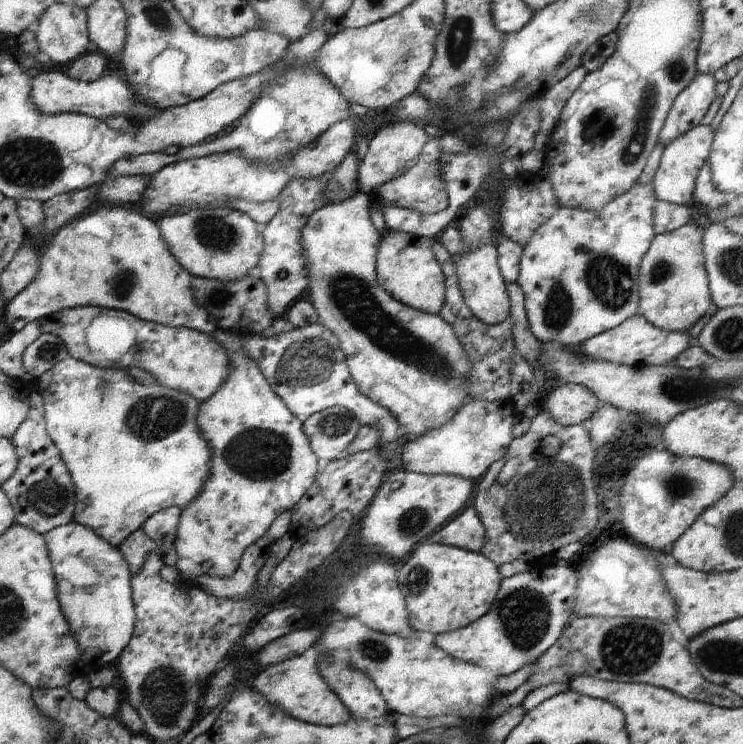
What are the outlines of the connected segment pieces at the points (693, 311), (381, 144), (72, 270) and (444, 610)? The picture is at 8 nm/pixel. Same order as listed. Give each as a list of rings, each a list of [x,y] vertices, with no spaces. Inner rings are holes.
[[[687,224],[674,232],[656,235],[640,263],[638,292],[640,296],[639,314],[652,326],[668,332],[696,331],[706,319],[705,314],[713,303],[705,269],[703,230],[694,224]]]
[[[394,121],[385,128],[382,127],[369,143],[368,152],[358,167],[359,191],[367,194],[376,186],[399,177],[406,169],[409,169],[422,154],[424,144],[430,137],[421,125],[414,122]]]
[[[95,205],[90,210],[86,210],[84,214],[79,217],[73,218],[70,222],[67,222],[63,227],[60,227],[52,234],[52,238],[46,244],[46,250],[40,253],[40,270],[36,274],[36,278],[19,292],[9,303],[6,305],[5,315],[3,318],[4,324],[6,324],[9,332],[11,331],[12,323],[16,320],[26,320],[26,322],[36,321],[39,318],[52,316],[56,312],[61,310],[70,310],[76,307],[106,307],[109,309],[116,309],[120,311],[126,311],[141,318],[145,321],[155,322],[164,326],[174,328],[192,328],[192,330],[198,330],[198,332],[204,332],[204,334],[212,335],[212,332],[216,330],[217,324],[212,317],[202,306],[196,306],[196,298],[192,296],[192,284],[190,284],[190,278],[192,275],[178,264],[178,261],[172,256],[172,252],[168,250],[166,246],[166,240],[163,240],[162,234],[160,234],[160,228],[156,224],[156,219],[144,212],[138,212],[138,210],[130,209],[130,206],[125,205]]]
[[[427,540],[397,570],[397,581],[408,609],[408,624],[429,638],[464,628],[482,618],[497,598],[501,579],[498,565],[482,553]]]

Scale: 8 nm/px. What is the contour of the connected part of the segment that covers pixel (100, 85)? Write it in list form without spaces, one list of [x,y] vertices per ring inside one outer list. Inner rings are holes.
[[[48,70],[40,72],[30,80],[30,96],[38,112],[42,114],[60,114],[60,113],[82,113],[86,116],[105,120],[110,117],[127,116],[128,112],[136,112],[140,119],[136,123],[150,116],[150,108],[143,100],[138,102],[134,100],[132,88],[128,82],[124,82],[118,76],[112,74],[101,76],[94,82],[80,82],[65,72]]]

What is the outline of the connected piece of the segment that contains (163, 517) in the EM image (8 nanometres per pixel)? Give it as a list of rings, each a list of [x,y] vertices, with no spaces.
[[[176,506],[154,513],[143,522],[142,530],[150,540],[154,540],[156,546],[160,546],[158,550],[161,554],[173,549],[180,516],[181,509]]]

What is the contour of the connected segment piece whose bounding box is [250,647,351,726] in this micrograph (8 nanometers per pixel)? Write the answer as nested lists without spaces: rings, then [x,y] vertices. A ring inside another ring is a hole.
[[[312,647],[303,655],[267,666],[264,671],[258,674],[256,682],[250,686],[256,692],[260,692],[270,704],[276,704],[278,708],[282,708],[292,718],[322,726],[344,724],[351,719],[350,711],[321,677],[317,665],[317,655],[318,652]]]

